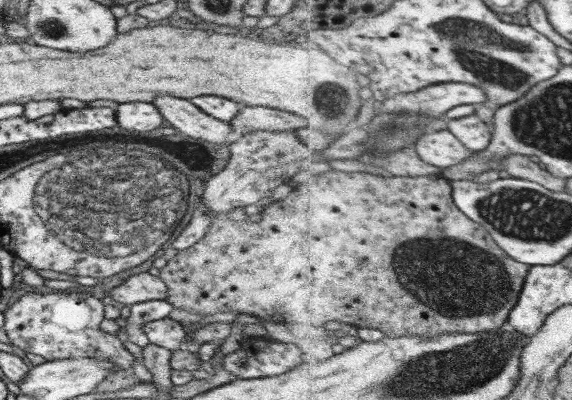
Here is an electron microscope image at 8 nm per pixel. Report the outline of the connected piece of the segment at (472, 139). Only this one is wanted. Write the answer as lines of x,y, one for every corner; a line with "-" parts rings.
478,114
449,120
448,129
474,152
485,151
493,144
494,126

